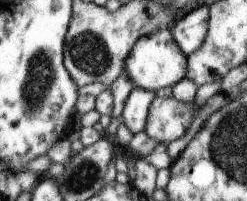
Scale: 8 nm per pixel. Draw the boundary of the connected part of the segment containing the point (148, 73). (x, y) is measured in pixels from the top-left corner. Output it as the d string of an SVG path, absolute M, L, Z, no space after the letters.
M160 28L158 31L141 37L126 57L124 73L132 81L134 87L146 91L158 91L164 87L173 87L186 77L188 56L178 47L170 28Z

